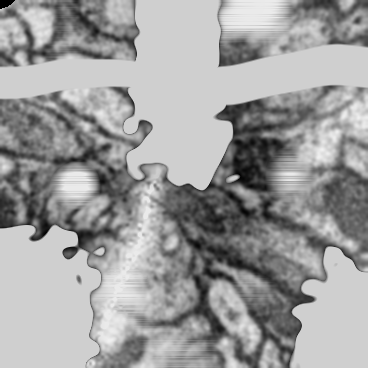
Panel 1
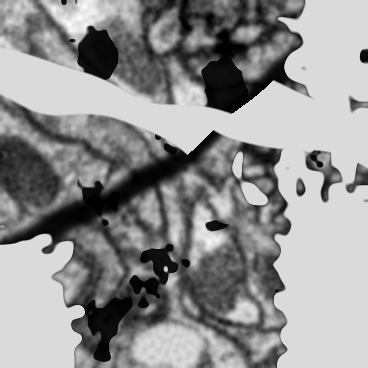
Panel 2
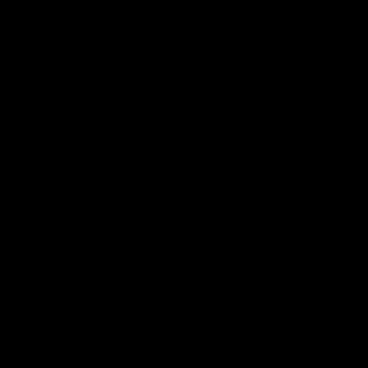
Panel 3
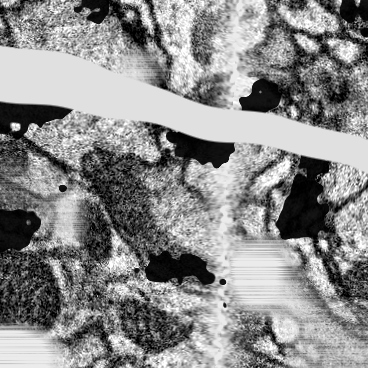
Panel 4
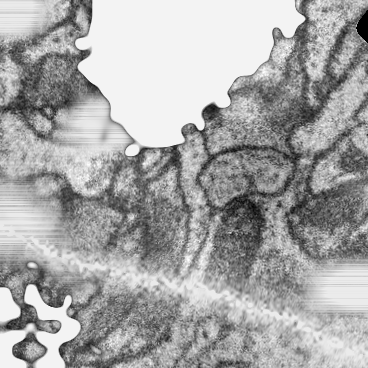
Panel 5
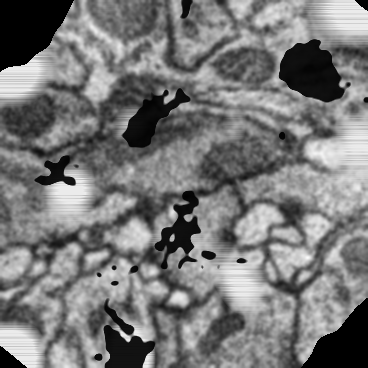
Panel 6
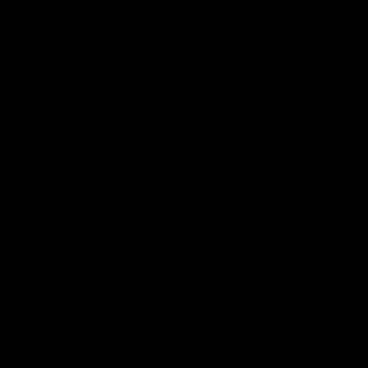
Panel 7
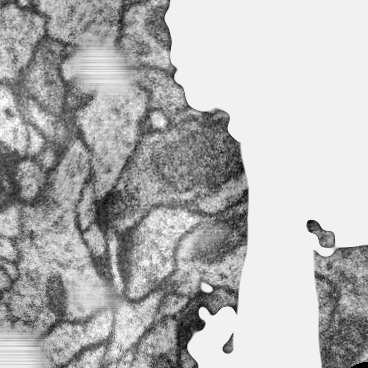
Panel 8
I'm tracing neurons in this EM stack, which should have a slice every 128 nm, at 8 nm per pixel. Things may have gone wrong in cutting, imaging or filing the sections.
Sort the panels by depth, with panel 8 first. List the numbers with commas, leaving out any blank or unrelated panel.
8, 5, 4, 6, 1, 2

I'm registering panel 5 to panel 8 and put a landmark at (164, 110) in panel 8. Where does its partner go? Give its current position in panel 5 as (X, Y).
(111, 210)

